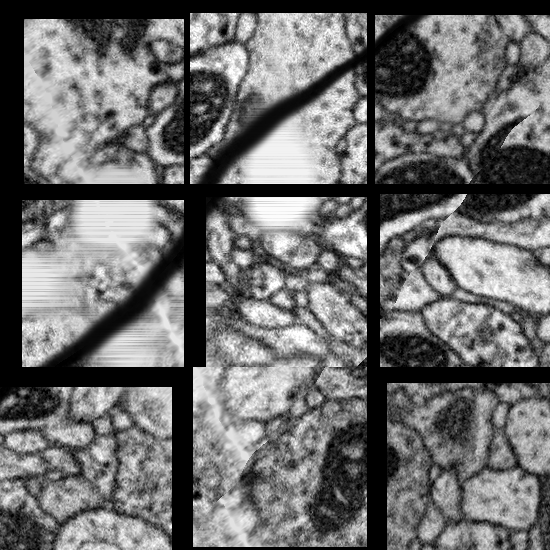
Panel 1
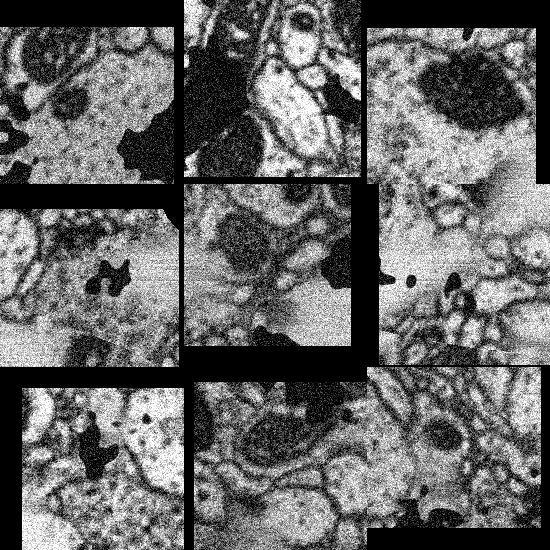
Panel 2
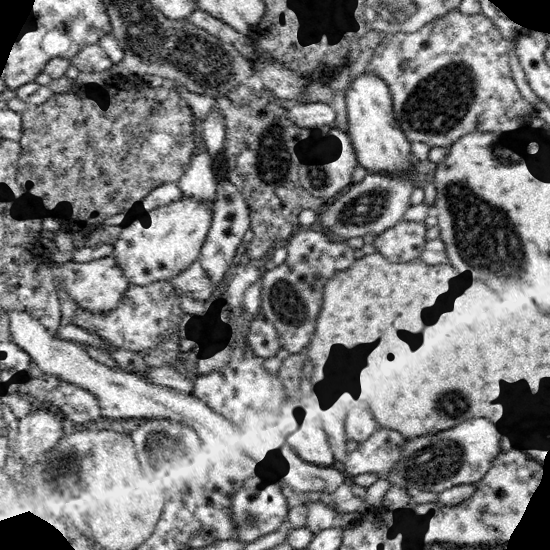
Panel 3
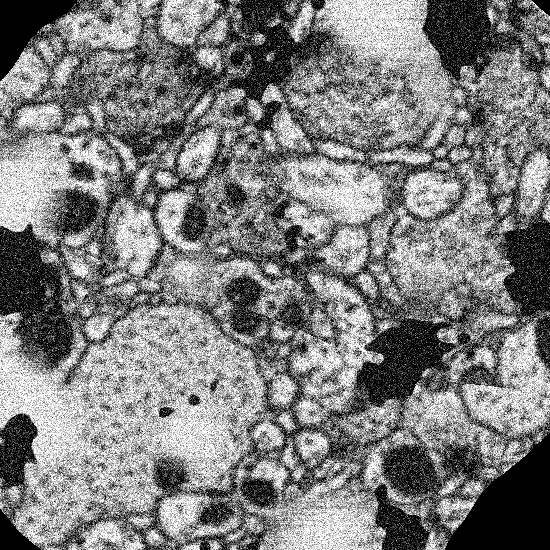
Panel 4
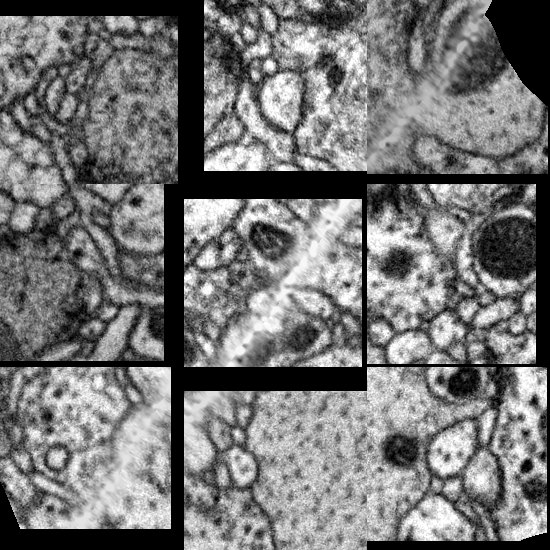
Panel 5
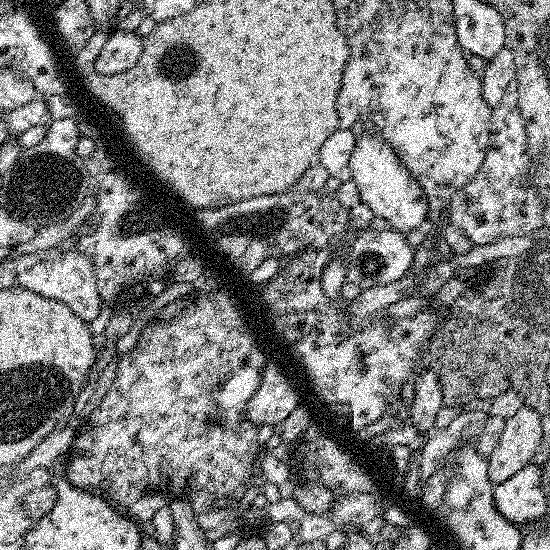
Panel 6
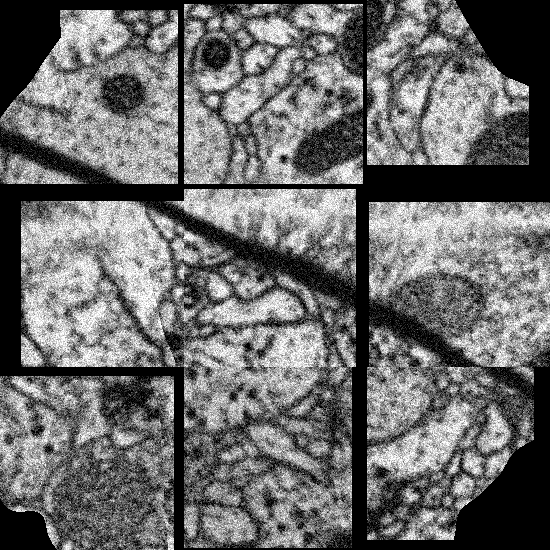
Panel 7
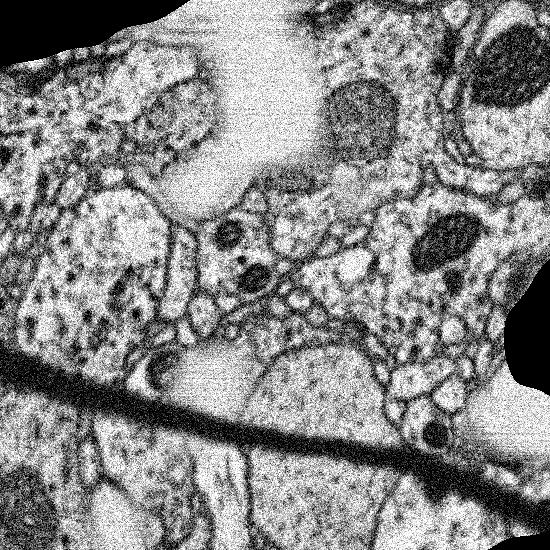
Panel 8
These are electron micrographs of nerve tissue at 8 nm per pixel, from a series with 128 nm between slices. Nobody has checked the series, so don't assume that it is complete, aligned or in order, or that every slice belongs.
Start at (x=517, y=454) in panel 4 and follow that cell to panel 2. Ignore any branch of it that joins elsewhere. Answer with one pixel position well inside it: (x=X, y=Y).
(x=201, y=226)

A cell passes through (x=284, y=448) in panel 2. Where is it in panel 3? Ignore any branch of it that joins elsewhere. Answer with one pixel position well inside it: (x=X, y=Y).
(x=179, y=53)

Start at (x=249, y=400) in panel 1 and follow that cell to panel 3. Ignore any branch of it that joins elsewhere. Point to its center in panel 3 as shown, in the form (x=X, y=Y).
(x=159, y=245)

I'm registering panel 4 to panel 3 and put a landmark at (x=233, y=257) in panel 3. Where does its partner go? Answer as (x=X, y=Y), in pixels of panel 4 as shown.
(x=314, y=246)

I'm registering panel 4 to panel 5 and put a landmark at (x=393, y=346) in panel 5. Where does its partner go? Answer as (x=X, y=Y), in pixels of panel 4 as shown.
(x=265, y=422)

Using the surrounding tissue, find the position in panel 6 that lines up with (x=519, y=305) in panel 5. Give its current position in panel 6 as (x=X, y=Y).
(x=57, y=132)

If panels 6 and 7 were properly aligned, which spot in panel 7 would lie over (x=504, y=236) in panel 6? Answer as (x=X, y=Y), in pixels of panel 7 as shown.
(x=90, y=434)

